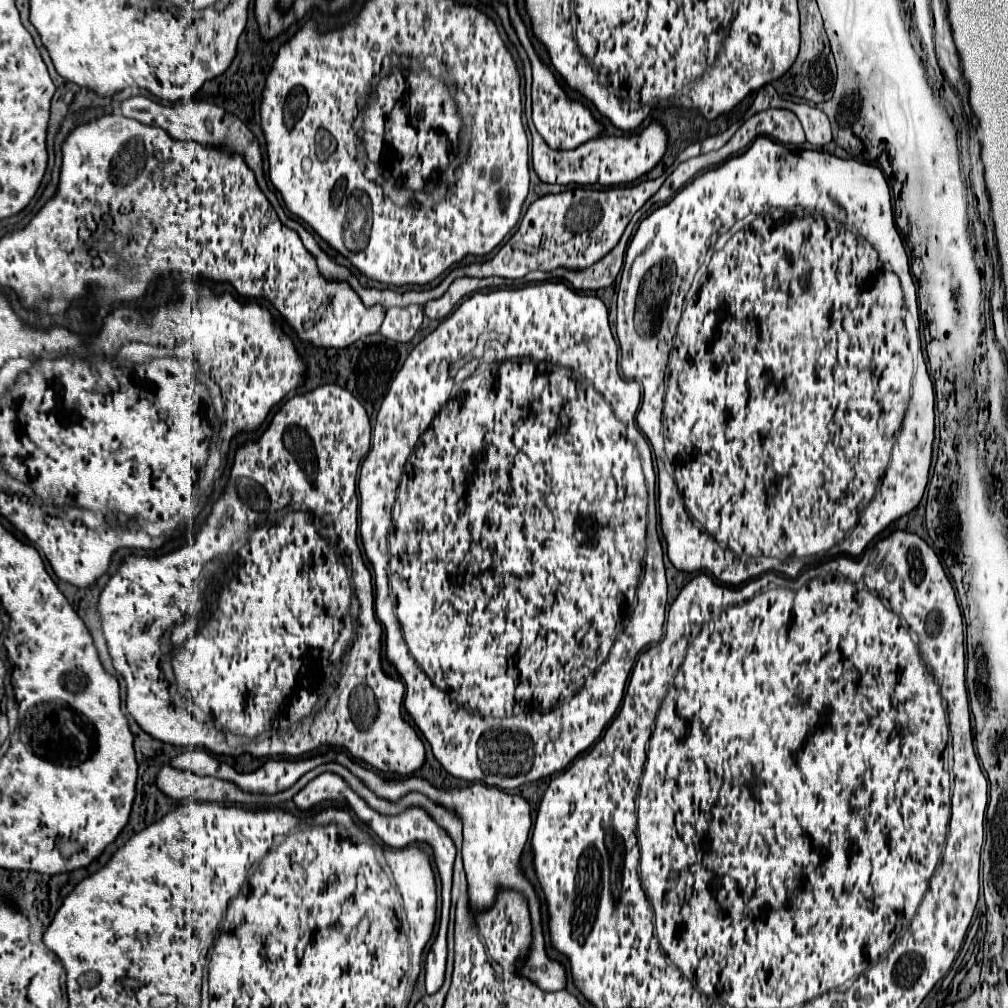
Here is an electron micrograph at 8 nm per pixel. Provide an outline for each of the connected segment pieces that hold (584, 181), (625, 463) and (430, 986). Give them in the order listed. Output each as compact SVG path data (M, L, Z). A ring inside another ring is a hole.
M652 123L640 135L600 136L590 143L582 143L582 147L570 151L554 151L546 145L546 141L532 131L532 163L540 181L546 183L578 183L578 185L620 185L638 179L648 173L666 151L666 131Z
M546 281L532 283L522 289L494 289L486 293L478 291L470 295L452 315L448 315L426 339L422 339L412 349L394 377L378 411L378 419L372 431L372 447L361 464L358 478L360 535L366 557L374 569L376 616L385 631L385 653L396 665L406 685L406 711L432 745L434 757L450 775L458 779L482 781L498 789L516 789L524 783L564 769L578 753L586 751L602 735L618 711L618 703L622 701L624 685L636 655L646 645L658 643L662 637L668 585L662 563L664 551L657 531L656 474L652 469L651 447L636 425L642 385L636 383L634 377L622 373L620 339L618 343L614 341L608 325L606 305L598 297L580 295L564 283ZM462 357L476 357L476 369L470 377L456 383L456 363L462 361Z
M442 917L442 925L438 929L438 935L426 953L424 961L424 971L426 971L426 991L432 995L440 989L444 981L444 967L446 967L446 923L448 917Z

